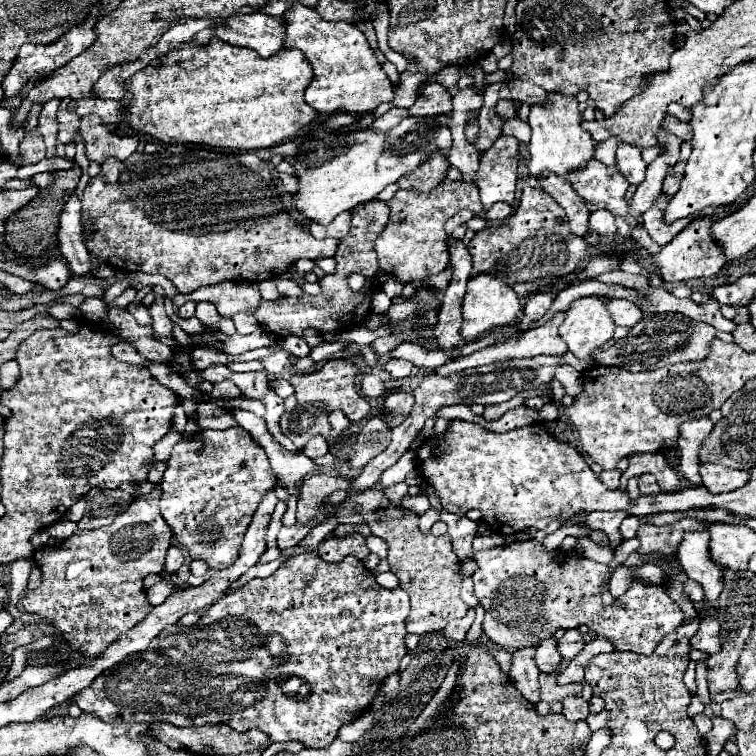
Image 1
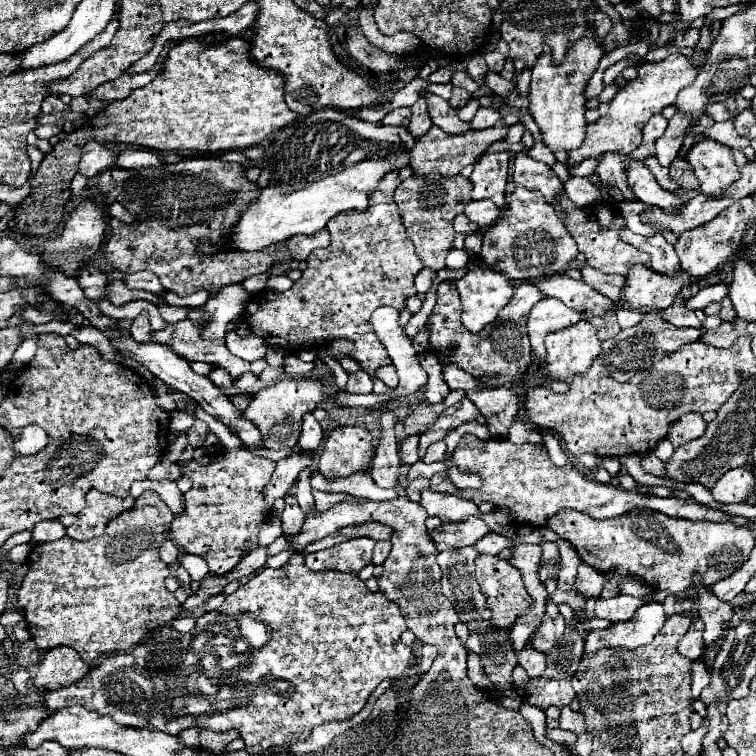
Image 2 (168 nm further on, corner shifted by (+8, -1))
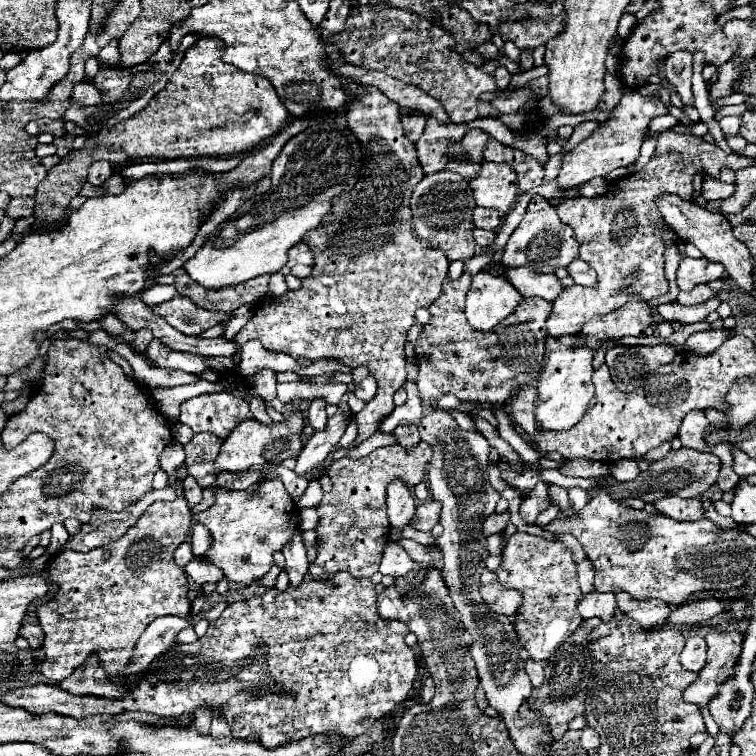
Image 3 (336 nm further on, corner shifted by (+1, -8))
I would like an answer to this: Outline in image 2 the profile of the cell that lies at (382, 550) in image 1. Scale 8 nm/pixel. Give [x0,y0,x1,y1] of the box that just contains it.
[373,542,391,566]

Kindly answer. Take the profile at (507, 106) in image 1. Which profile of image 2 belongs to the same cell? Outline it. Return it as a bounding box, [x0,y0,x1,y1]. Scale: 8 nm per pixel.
[471,108,501,130]

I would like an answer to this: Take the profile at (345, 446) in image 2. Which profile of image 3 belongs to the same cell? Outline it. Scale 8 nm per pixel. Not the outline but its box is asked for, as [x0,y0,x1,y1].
[308,441,430,579]

